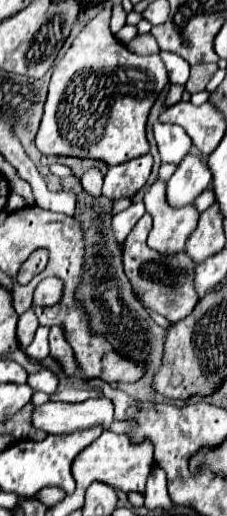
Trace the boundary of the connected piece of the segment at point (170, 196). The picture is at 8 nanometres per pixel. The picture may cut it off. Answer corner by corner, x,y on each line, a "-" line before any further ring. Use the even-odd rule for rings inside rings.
189,154
167,182
167,202
171,208
183,208
207,190
209,184
211,172
207,164
197,154

